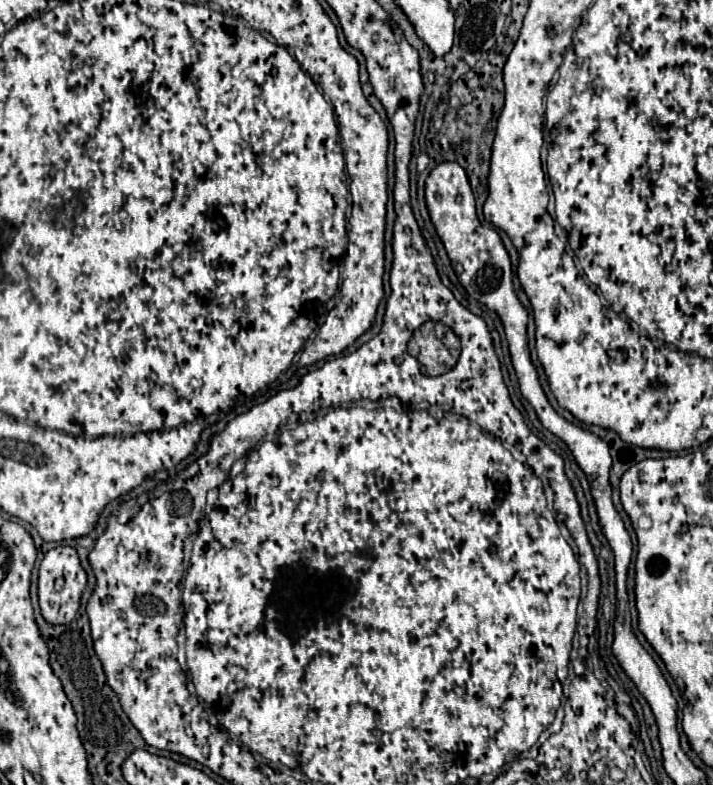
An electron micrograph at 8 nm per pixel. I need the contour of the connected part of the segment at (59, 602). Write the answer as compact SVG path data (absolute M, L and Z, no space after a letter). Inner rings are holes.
M69 545L51 549L41 561L41 569L39 569L39 605L41 605L43 617L53 625L71 623L77 615L85 585L87 585L87 573L81 567L77 551Z

